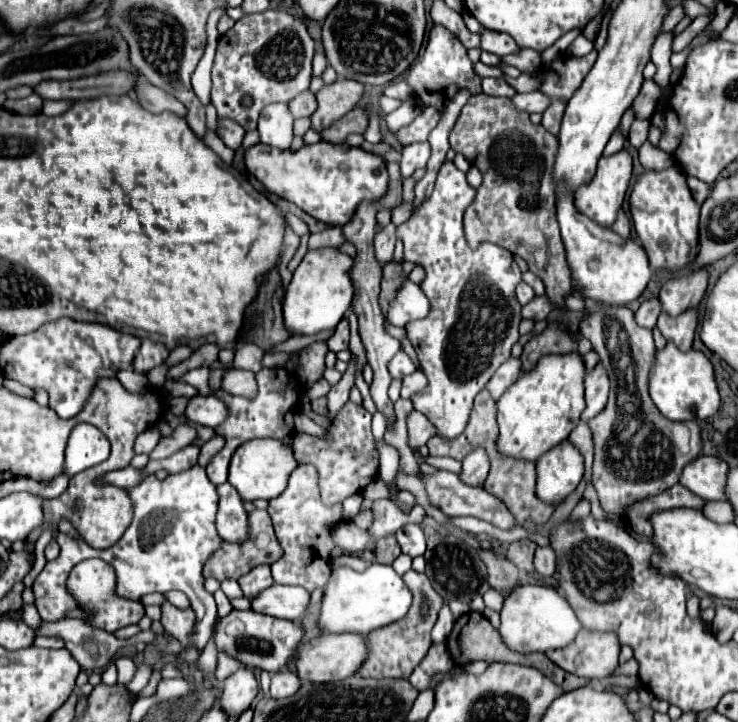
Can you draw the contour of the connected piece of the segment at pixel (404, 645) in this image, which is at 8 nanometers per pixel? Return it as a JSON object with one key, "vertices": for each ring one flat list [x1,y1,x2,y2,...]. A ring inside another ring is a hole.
{"vertices":[[408,570,404,574,404,582,410,586,412,594,414,594,414,602,410,612,406,614,406,618,388,624,380,630,374,630,368,634,368,646,370,646,370,656,364,662,364,666,360,668,360,676,364,678,410,678,410,674,414,672,414,668,422,662,422,658,428,654,430,646,432,646,431,630,436,622,438,610,442,608,442,598,434,592,434,588,430,586,426,574,418,574,414,570],[424,602,428,602,428,610,424,612]]}

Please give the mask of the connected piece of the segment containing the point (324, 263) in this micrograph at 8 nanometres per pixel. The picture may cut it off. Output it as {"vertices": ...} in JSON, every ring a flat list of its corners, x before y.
{"vertices":[[336,248,310,250,304,256,300,266,294,270,284,298,284,324,290,336,308,336,336,328,352,302,352,282,348,276,352,266,350,262,350,256,338,252]]}

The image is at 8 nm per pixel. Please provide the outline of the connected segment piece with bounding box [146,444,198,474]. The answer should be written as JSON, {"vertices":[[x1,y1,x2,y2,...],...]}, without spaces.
{"vertices":[[190,444,190,446,178,450,176,454,168,456,168,458,164,458,164,460,150,460,150,462,146,464,146,470,148,470,150,474,154,474,154,472,158,472,158,470,166,470,168,474,178,474,178,472,182,472,182,470,192,468,192,466,196,464,196,460,198,460,198,446]]}

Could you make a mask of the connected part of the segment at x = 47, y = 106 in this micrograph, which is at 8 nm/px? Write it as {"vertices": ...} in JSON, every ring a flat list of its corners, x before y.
{"vertices":[[45,100,41,112,43,114,46,114,46,116,57,116,63,114,75,102,76,101,71,100,60,101]]}

